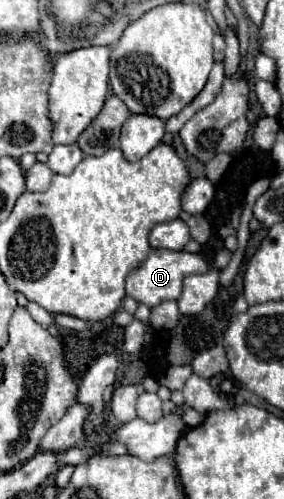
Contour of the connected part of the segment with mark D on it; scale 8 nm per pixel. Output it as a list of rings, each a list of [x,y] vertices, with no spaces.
[[[151,249],[147,259],[139,263],[129,275],[127,275],[127,295],[133,297],[137,303],[143,303],[147,307],[155,307],[165,299],[179,299],[181,295],[181,283],[183,277],[193,273],[205,273],[209,269],[207,261],[201,255],[183,253],[183,251],[169,251],[169,249]]]

